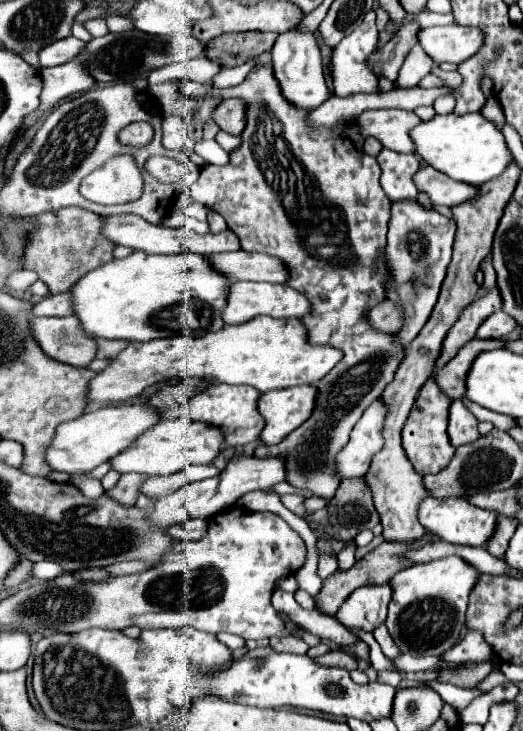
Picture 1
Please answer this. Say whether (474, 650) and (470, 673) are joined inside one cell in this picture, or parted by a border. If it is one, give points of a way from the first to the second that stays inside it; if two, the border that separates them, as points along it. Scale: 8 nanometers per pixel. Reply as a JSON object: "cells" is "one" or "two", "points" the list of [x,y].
{"cells":"two","points":[[460,665],[469,662],[483,663],[492,661]]}

